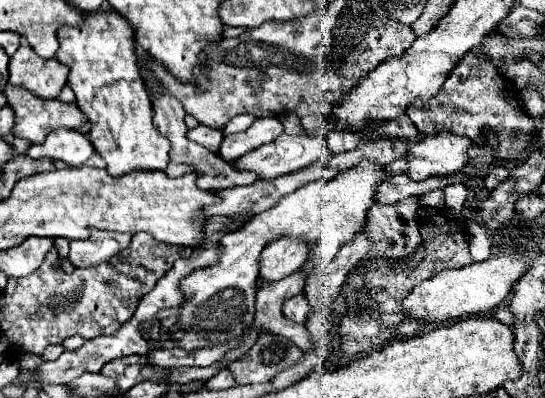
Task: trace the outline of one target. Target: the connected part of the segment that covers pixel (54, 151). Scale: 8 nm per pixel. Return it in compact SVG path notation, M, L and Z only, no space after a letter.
M59 128L47 134L42 144L33 144L27 150L27 156L33 159L49 158L65 162L67 166L79 166L95 152L93 144L79 132Z

